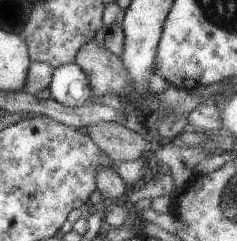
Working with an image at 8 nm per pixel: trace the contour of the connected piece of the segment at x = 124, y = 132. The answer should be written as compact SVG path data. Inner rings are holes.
M102 122L84 130L115 163L135 161L145 153L146 141L142 135L119 123Z

